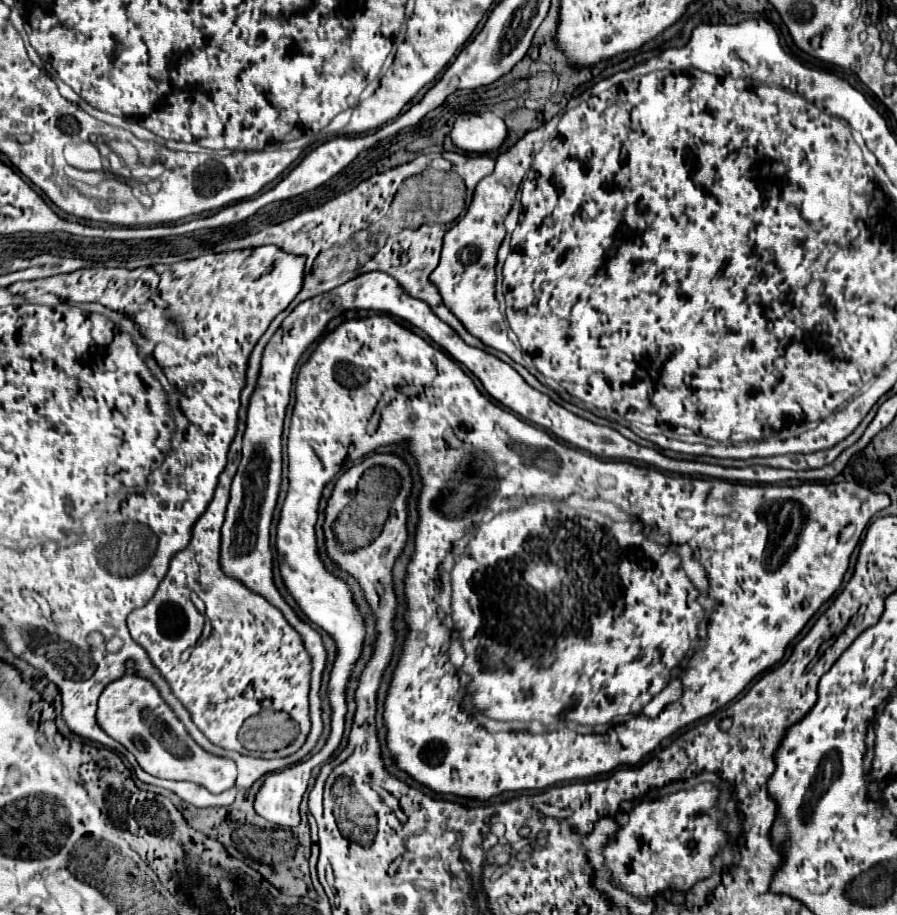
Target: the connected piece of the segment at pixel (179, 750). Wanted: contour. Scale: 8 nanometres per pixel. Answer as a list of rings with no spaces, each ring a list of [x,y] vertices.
[[[132,666],[118,682],[106,686],[98,700],[100,728],[134,754],[144,772],[166,780],[188,780],[206,786],[212,794],[220,794],[234,784],[234,762],[204,752],[184,730],[168,704],[160,698],[150,680],[132,674]]]

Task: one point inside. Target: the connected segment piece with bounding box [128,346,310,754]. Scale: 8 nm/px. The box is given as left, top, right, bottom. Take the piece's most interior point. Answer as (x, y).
(251, 643)

